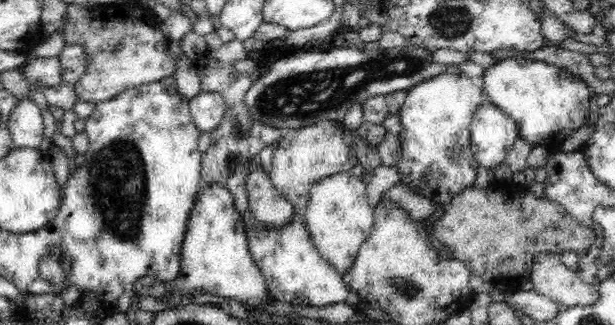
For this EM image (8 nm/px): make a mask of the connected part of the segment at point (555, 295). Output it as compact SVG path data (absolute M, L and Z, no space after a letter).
M552 252L536 255L531 267L530 287L563 308L585 308L596 303L598 286L584 282L576 270L569 269L560 257L561 254Z

